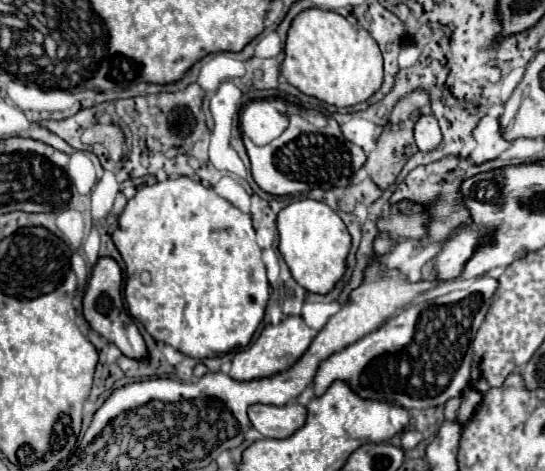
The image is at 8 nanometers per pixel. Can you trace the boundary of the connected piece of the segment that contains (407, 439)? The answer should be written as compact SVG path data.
M408 429L401 433L400 439L403 448L413 449L424 439L424 437L420 432Z

